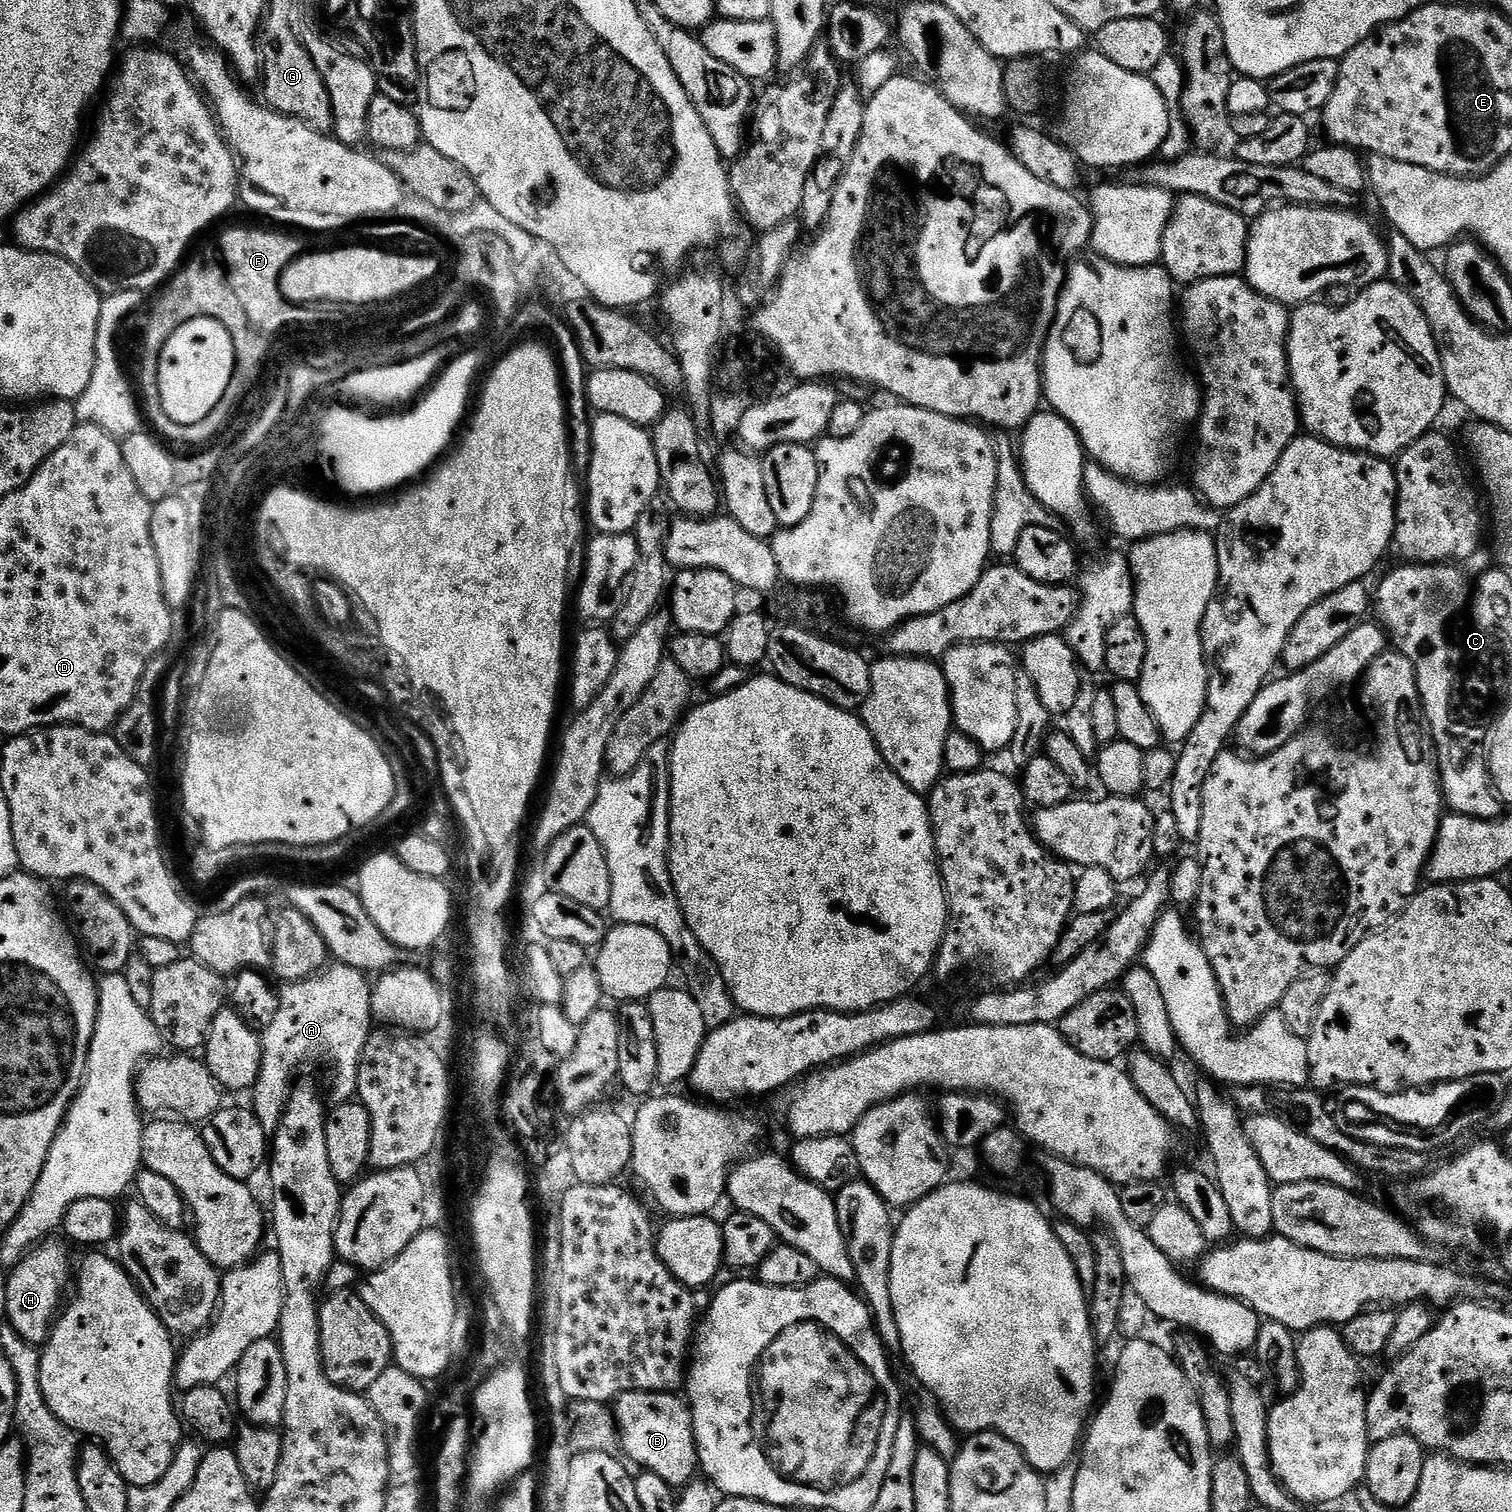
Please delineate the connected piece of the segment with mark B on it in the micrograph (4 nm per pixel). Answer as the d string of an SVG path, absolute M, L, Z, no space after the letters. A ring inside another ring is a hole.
M627 1392L616 1397L614 1415L624 1453L633 1465L641 1464L641 1469L658 1474L662 1482L685 1486L697 1475L700 1456L696 1453L692 1409L678 1397L670 1392Z

